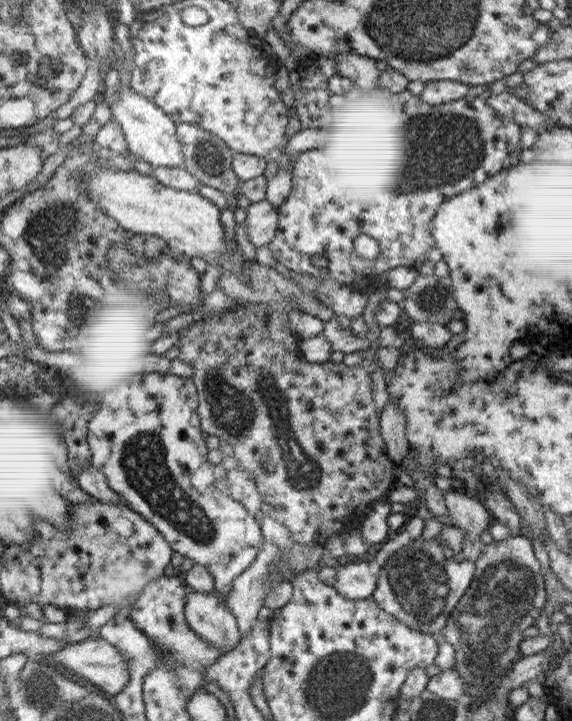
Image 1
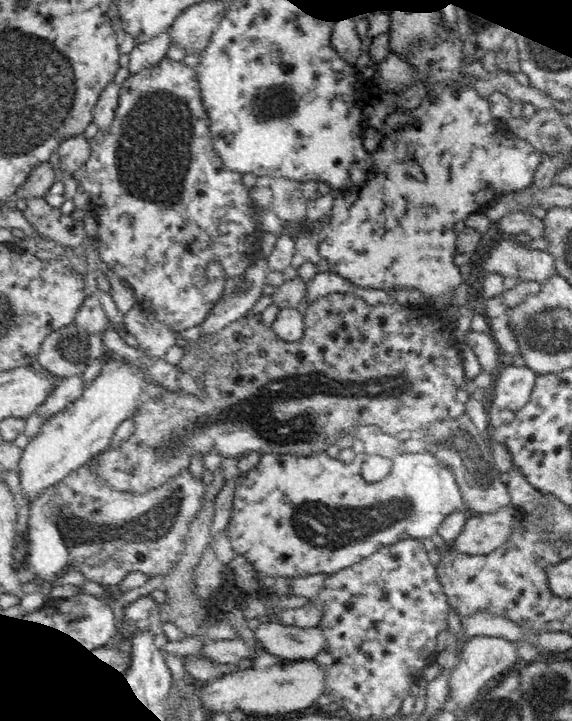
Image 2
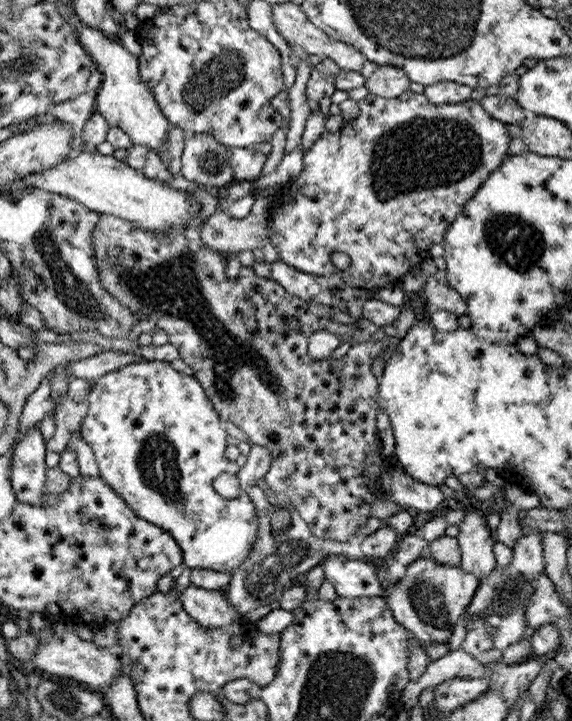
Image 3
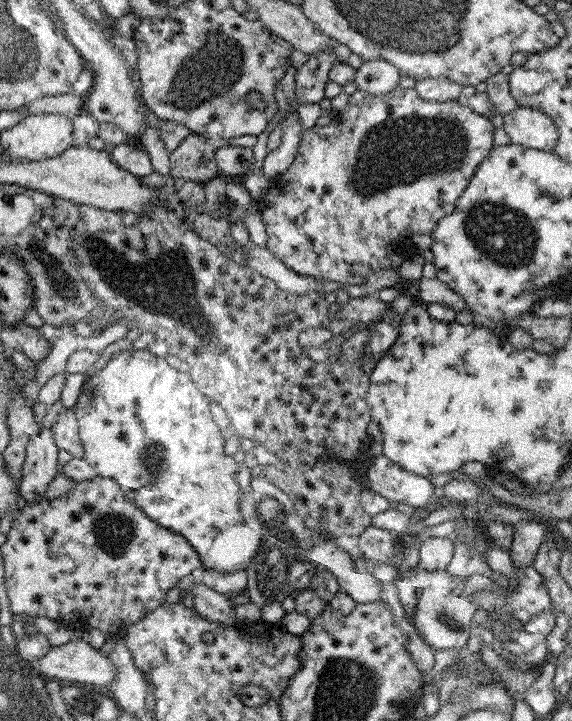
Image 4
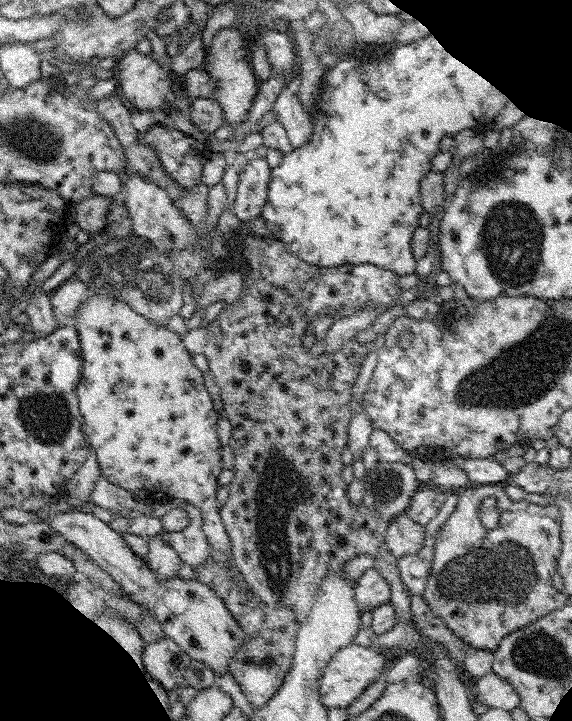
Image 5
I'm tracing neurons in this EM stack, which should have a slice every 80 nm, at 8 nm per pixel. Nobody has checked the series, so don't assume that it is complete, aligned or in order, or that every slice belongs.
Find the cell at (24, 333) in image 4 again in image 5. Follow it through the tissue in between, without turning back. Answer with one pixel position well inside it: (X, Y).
(162, 558)

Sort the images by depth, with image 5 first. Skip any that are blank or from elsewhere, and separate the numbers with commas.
5, 4, 3, 2, 1

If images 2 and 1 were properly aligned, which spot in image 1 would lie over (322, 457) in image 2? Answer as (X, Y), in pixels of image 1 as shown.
(213, 433)

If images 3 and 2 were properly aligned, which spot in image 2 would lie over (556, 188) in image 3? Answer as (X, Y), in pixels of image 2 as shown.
(239, 44)

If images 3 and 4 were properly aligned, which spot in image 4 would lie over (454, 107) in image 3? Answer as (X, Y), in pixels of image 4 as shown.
(443, 103)

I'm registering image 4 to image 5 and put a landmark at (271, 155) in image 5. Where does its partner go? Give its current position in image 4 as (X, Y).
(439, 481)

